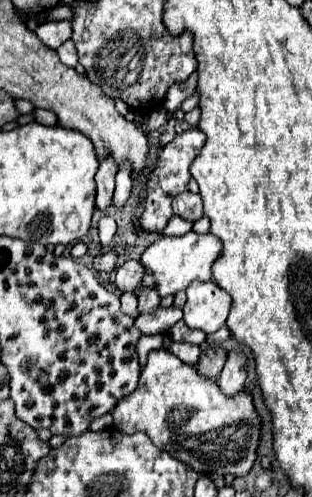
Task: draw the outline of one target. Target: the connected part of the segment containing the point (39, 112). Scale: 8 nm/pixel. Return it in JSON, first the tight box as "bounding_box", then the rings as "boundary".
{"bounding_box":[33,109,57,125],"boundary":[[[35,109],[35,111],[33,111],[33,117],[35,117],[35,121],[41,123],[41,125],[57,125],[55,113],[51,113],[51,111],[47,111],[47,109]]]}

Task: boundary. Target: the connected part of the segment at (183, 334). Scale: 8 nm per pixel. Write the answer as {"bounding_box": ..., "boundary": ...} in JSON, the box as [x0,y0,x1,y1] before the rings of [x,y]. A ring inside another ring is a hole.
{"bounding_box":[169,321,205,345],"boundary":[[[183,321],[175,323],[171,329],[169,329],[173,341],[179,341],[179,343],[193,343],[193,345],[201,345],[205,341],[205,335],[199,331],[199,329],[189,329]]]}

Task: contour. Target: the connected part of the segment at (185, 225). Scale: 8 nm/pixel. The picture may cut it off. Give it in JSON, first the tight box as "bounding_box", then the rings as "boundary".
{"bounding_box":[163,217,193,235],"boundary":[[[171,217],[169,219],[169,223],[167,223],[167,227],[163,229],[163,235],[185,235],[185,233],[189,233],[193,229],[193,223],[191,221],[185,221],[185,219],[181,219],[181,217]]]}

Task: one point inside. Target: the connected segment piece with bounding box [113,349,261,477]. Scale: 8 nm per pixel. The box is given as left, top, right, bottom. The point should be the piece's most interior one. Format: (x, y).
(184, 414)

